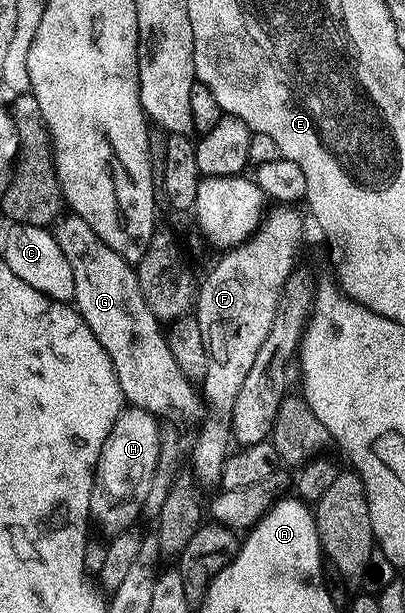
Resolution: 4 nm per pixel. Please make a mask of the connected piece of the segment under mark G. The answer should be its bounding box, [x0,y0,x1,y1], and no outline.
[52,217,205,422]

